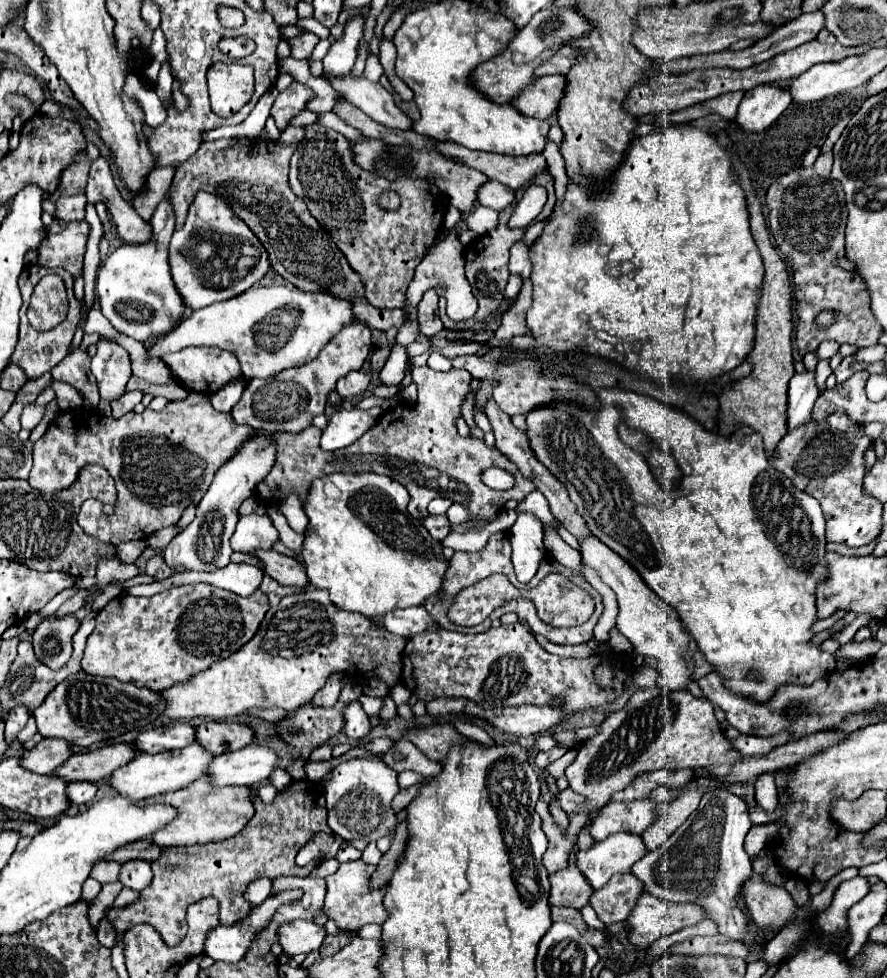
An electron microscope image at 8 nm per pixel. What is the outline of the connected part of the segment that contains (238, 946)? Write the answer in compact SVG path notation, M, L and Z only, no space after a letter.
M292 890L278 896L270 896L260 906L254 906L248 918L244 918L242 922L236 922L232 926L212 928L204 940L204 954L210 956L212 960L238 962L246 954L256 932L268 924L274 910L282 904L298 900L300 894L302 894L300 890Z

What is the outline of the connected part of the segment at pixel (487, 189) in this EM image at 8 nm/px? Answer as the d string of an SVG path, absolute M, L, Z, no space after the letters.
M484 182L478 192L476 192L478 204L492 208L492 210L502 210L504 206L508 206L514 200L514 192L508 190L508 186L500 186L498 182Z

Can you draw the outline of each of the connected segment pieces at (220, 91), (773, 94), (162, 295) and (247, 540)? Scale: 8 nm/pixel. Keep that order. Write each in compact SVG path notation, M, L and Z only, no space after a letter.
M216 62L206 78L212 112L222 118L236 114L254 94L254 70L250 64Z
M760 84L744 94L736 122L746 132L762 132L790 106L790 102L792 96L786 88Z
M170 190L166 192L166 198L156 206L150 224L152 224L150 242L146 242L144 246L122 244L118 250L108 254L100 262L96 278L96 294L102 314L110 320L110 324L118 332L140 342L148 340L150 336L168 332L184 312L184 302L176 288L172 288L172 276L168 266L168 242L174 232L174 210L170 204Z
M248 514L240 516L230 544L232 550L256 550L256 548L270 550L278 540L280 540L278 530L274 528L268 516Z

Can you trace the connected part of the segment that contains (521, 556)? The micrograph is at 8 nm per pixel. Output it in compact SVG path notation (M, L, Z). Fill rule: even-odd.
M518 512L516 524L510 528L512 534L512 562L516 570L518 582L526 584L538 570L540 560L546 556L546 548L542 544L544 526L532 512Z

